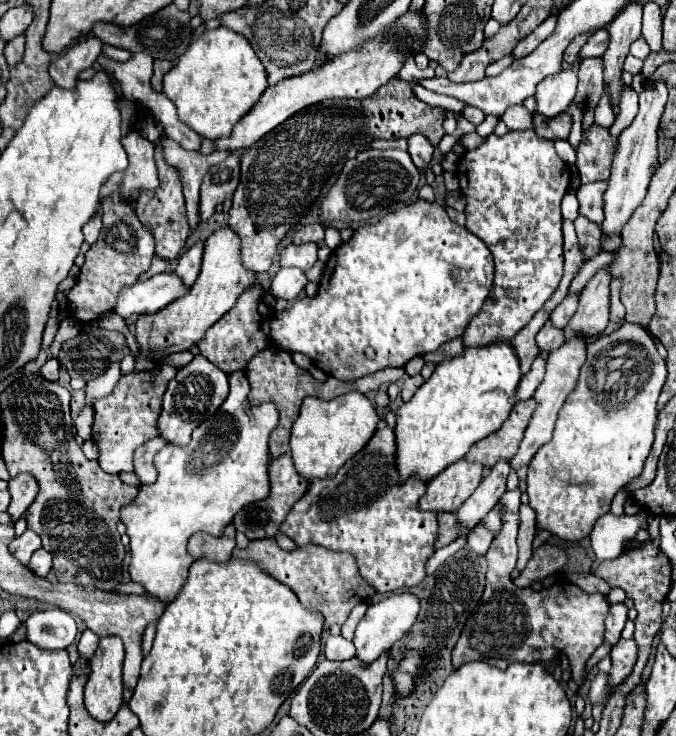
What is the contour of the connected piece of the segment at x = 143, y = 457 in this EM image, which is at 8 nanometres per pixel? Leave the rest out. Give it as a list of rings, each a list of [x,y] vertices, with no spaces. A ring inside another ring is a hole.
[[[156,437],[156,439],[150,439],[146,445],[142,445],[134,453],[134,473],[136,473],[136,477],[142,485],[152,485],[156,481],[158,473],[156,473],[156,467],[152,463],[152,459],[164,445],[166,445],[166,441]]]

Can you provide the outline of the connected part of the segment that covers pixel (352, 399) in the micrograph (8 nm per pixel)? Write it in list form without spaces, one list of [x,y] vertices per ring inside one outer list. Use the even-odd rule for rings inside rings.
[[[350,391],[332,401],[306,397],[290,435],[290,457],[298,469],[298,475],[306,477],[308,483],[314,479],[334,477],[334,473],[338,473],[338,469],[348,459],[364,449],[364,445],[374,435],[378,421],[380,417],[374,405],[362,393]]]

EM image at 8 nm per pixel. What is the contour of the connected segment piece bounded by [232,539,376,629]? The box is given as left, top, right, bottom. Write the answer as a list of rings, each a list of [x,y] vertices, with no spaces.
[[[260,539],[252,541],[246,549],[236,547],[232,553],[232,559],[254,561],[270,577],[290,587],[308,611],[316,611],[324,617],[324,629],[328,629],[334,623],[342,625],[350,615],[350,611],[354,609],[354,605],[370,599],[376,593],[376,589],[366,585],[366,581],[360,577],[354,555],[336,553],[318,545],[306,545],[294,551],[284,551],[276,545],[274,539]]]

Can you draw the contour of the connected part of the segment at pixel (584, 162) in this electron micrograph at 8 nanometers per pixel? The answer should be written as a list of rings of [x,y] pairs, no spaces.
[[[592,125],[588,133],[584,133],[582,145],[578,149],[578,171],[582,183],[592,181],[608,181],[610,163],[616,149],[616,139],[610,137],[608,129]]]

